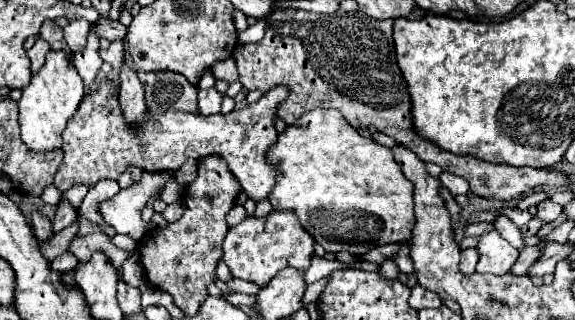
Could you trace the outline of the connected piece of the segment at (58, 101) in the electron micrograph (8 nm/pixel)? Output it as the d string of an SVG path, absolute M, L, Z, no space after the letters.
M50 51L46 55L44 67L22 89L22 99L18 101L22 141L32 151L54 151L62 147L62 133L66 129L68 119L78 111L82 103L82 97L84 97L82 89L84 89L82 79L76 67L70 67L70 63L66 63L66 55Z

